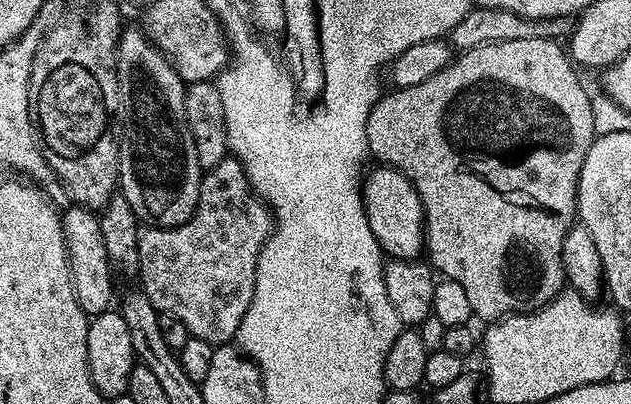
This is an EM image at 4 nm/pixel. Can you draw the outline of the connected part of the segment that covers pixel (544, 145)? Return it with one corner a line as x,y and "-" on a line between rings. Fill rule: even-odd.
533,36
532,38
516,38
516,42
492,42
491,44
485,44
484,46
476,46
470,48
467,52
455,55
448,66
444,66
444,70
440,70
436,74
432,74
432,78
428,78
424,82
420,82
420,86
408,86
407,88
400,88
397,90
390,90
383,95
381,100
376,102
376,106
368,114
368,126
366,127
366,133
368,134
368,146
370,147
369,155
374,156
379,165
389,166
394,168
397,172
403,172
405,176
412,182
412,186
416,190
416,194
420,198
422,203
422,209
426,215
426,223
424,225
426,230
426,243
424,245
425,251
430,252
428,257
429,263
433,265
439,273
445,279
452,282
460,282
461,288
464,290
464,295
468,298
468,306
472,306
474,316
477,319
486,320
485,322
493,322
502,319
504,316
513,316
515,312
535,312
538,308
542,308
550,300
554,300
558,297
558,293
563,291
566,284
566,271
562,265
562,246
564,244
564,238
568,234
568,230
574,227
576,223
576,217
578,214
578,175
580,170
584,166
584,158
588,154
588,150
594,145
596,139
596,133
593,128
592,118
592,102
591,93
586,93
586,88
582,85
582,80
579,69
572,63
567,49
562,48
557,44
557,39
549,36

